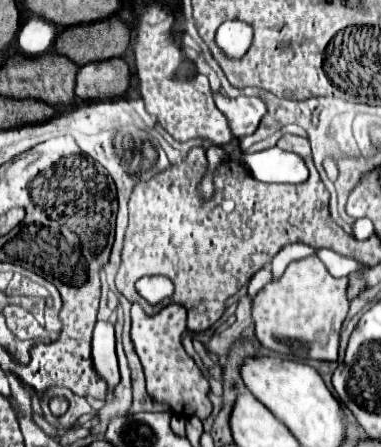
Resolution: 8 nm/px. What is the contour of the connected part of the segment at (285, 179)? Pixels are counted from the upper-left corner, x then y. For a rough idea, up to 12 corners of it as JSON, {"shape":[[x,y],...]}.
{"shape":[[277,146],[245,154],[243,166],[265,184],[301,184],[303,158]]}

